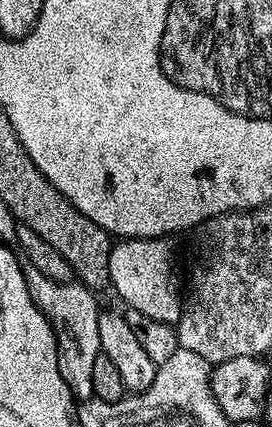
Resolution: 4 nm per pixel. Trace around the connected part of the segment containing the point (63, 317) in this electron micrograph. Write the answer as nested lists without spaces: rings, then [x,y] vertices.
[[[30,265],[24,266],[23,276],[29,285],[29,293],[33,297],[33,301],[41,309],[43,316],[51,323],[55,339],[59,342],[63,376],[69,385],[71,394],[91,395],[93,393],[93,361],[97,361],[97,357],[101,354],[99,350],[99,334],[97,333],[101,306],[99,307],[98,301],[95,300],[96,292],[92,288],[83,286],[78,281],[70,283],[53,281],[49,277],[45,277],[45,273],[41,273],[41,269]]]

